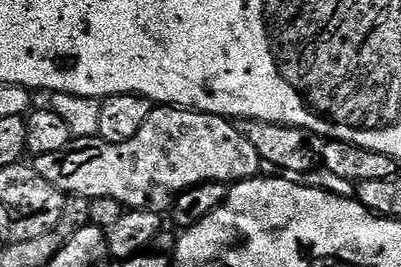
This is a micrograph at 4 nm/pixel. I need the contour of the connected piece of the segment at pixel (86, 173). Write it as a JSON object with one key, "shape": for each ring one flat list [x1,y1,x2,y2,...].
{"shape":[[157,105,135,137,122,143,108,143,100,137,77,137,61,151,36,156,35,166,38,173,70,196,82,195,86,201,113,199,125,209,168,208,177,196,200,183,232,185,243,179,252,179,260,172,257,170,263,167,261,156,255,145,249,143,246,132,237,127,240,126,224,115,208,115,205,111]]}

